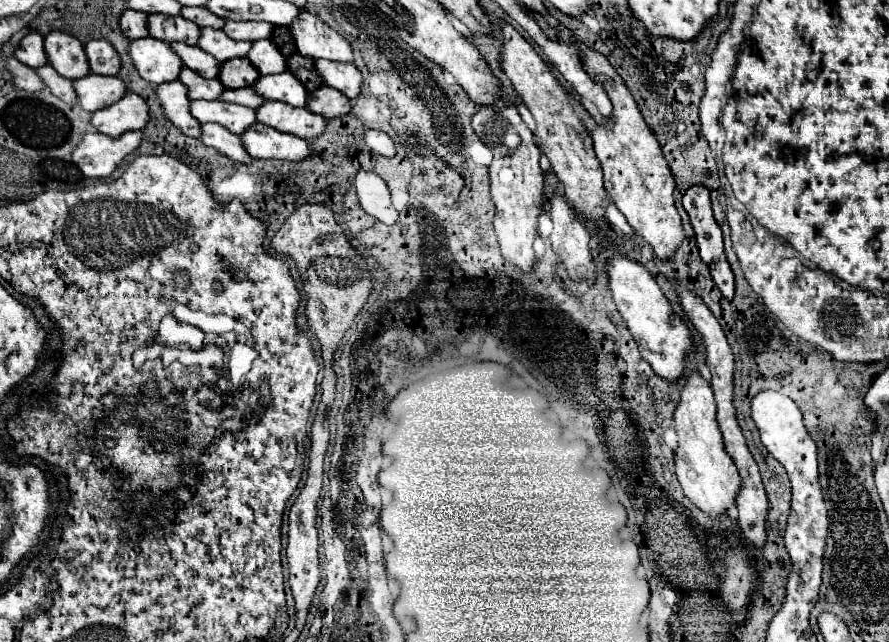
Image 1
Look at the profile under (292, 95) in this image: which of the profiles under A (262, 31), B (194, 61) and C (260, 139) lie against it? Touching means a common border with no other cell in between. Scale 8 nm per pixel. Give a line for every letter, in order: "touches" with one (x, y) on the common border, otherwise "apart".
A: apart
B: apart
C: apart

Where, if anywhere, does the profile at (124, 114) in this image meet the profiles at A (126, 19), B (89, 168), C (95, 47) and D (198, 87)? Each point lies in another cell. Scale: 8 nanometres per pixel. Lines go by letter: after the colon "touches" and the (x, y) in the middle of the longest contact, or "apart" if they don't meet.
A: apart
B: touches (117, 136)
C: apart
D: apart

